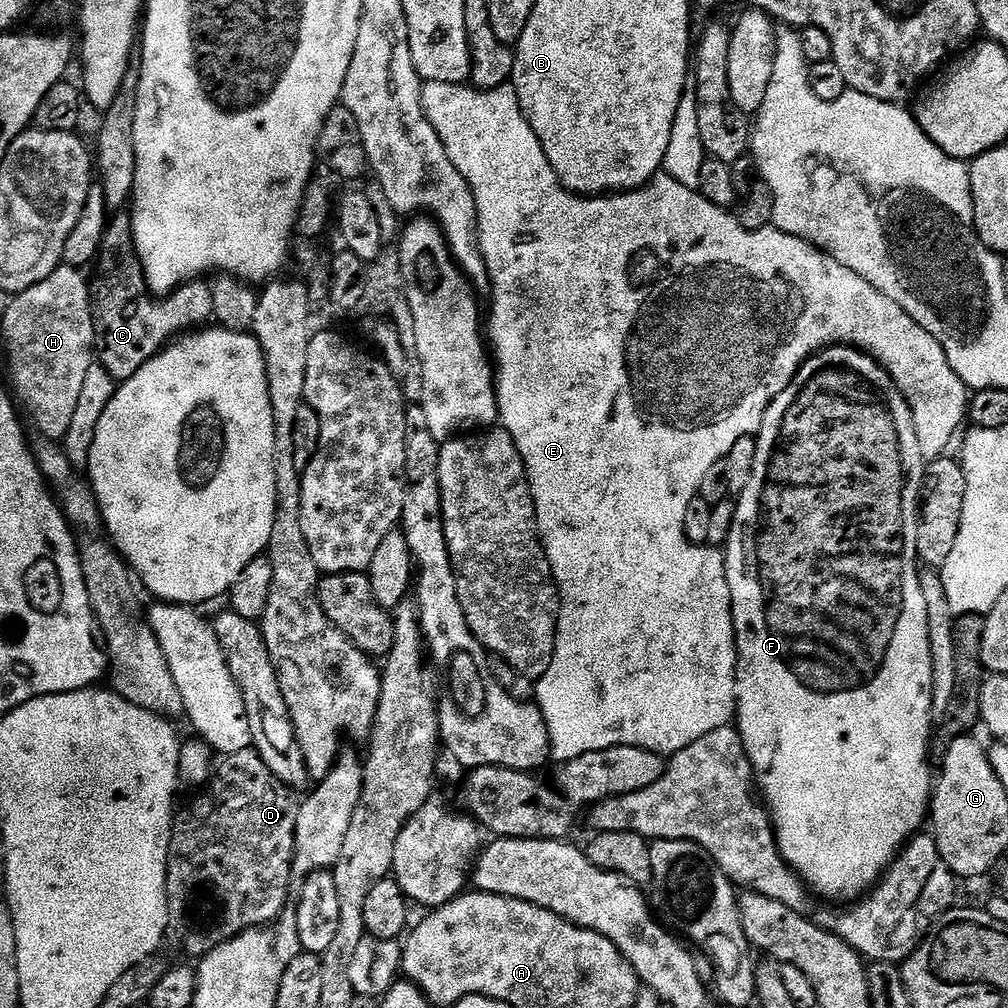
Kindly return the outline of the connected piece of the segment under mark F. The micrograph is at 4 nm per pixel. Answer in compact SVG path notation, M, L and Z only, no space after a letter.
M851 346L826 348L808 359L796 371L796 377L792 379L790 386L786 386L786 390L782 390L782 394L778 394L778 398L774 398L771 407L766 410L766 414L762 418L762 426L754 439L756 441L754 470L750 482L746 482L746 490L739 492L738 499L735 501L736 517L732 519L732 533L728 535L726 559L724 561L724 568L728 571L729 577L734 578L728 585L732 599L732 621L736 631L736 715L734 720L739 727L740 737L744 743L748 760L752 763L752 775L755 783L758 785L759 791L760 788L764 791L765 801L763 800L763 803L770 813L772 827L776 833L776 844L780 847L780 854L783 856L785 864L813 893L816 891L818 895L825 896L828 900L852 902L863 897L879 881L888 865L899 856L901 848L923 829L920 828L923 824L925 827L930 816L934 776L933 773L932 776L928 773L928 739L934 736L934 717L932 714L933 670L932 659L930 658L930 632L928 630L928 615L926 614L926 598L922 598L921 569L918 567L916 555L918 505L922 500L926 461L923 454L920 453L918 434L914 430L914 422L912 421L912 412L908 408L908 403L904 401L903 394L897 390L896 383L892 381L888 371L881 364L876 363L869 353Z

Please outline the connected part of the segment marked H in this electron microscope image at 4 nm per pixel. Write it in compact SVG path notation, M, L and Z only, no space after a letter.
M61 266L42 282L30 286L30 290L15 293L11 297L12 305L4 312L4 344L8 347L8 368L12 371L11 387L15 399L24 403L29 418L40 431L37 433L45 440L63 441L74 419L86 376L94 363L96 335L92 321L92 294L84 274L79 268Z

